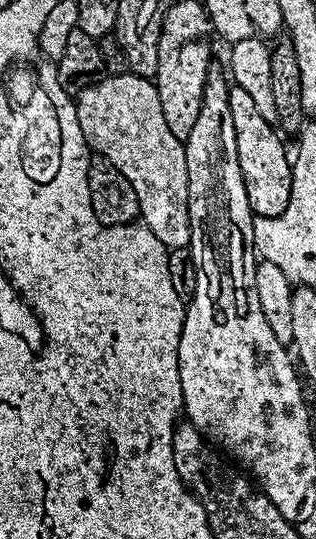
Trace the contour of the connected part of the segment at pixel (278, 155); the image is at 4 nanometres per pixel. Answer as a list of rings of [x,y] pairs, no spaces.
[[[229,86],[230,114],[234,117],[234,133],[238,137],[238,165],[242,165],[242,181],[246,185],[246,201],[250,201],[253,216],[278,217],[290,201],[291,173],[293,164],[288,164],[281,132],[258,113],[250,93],[246,89]]]

